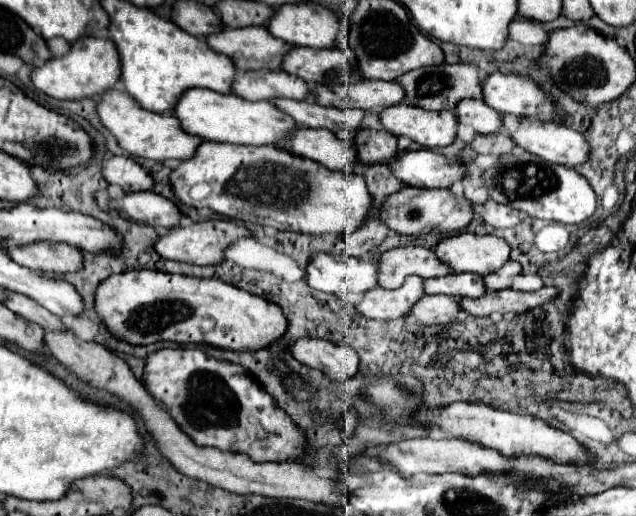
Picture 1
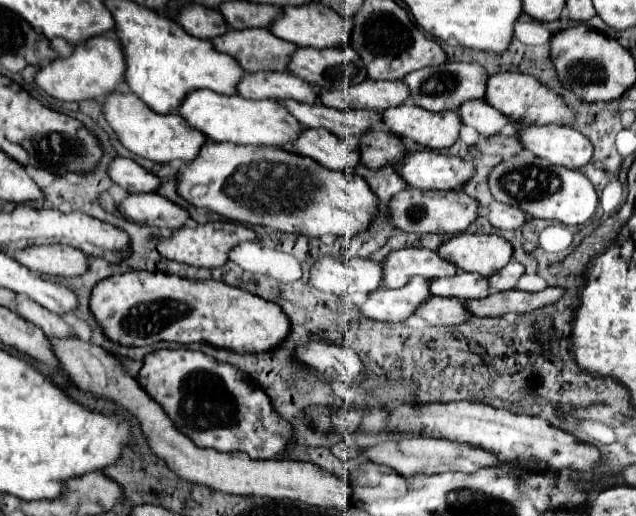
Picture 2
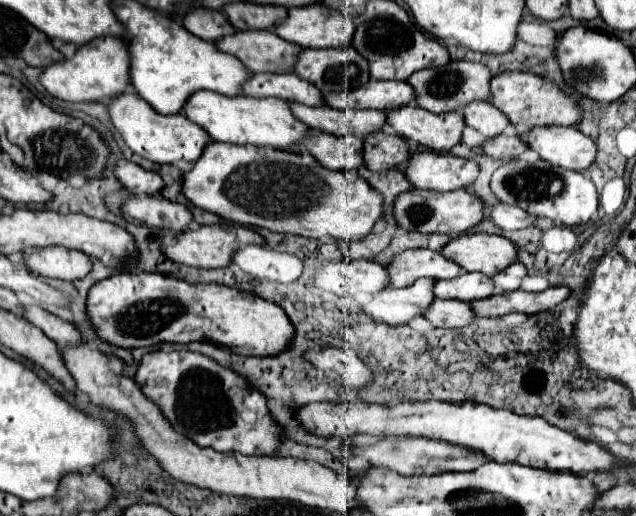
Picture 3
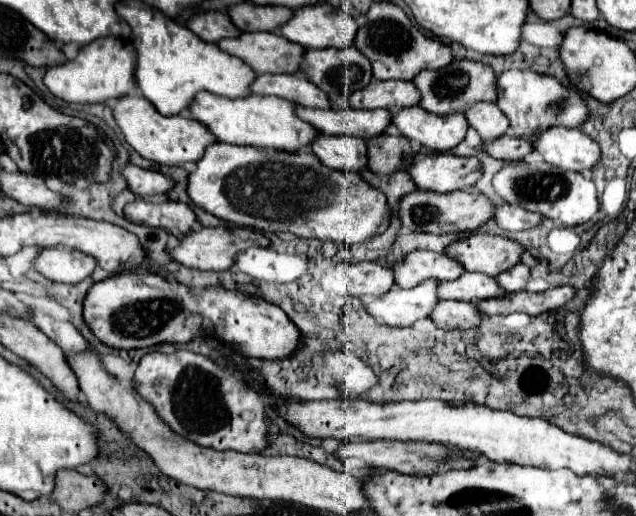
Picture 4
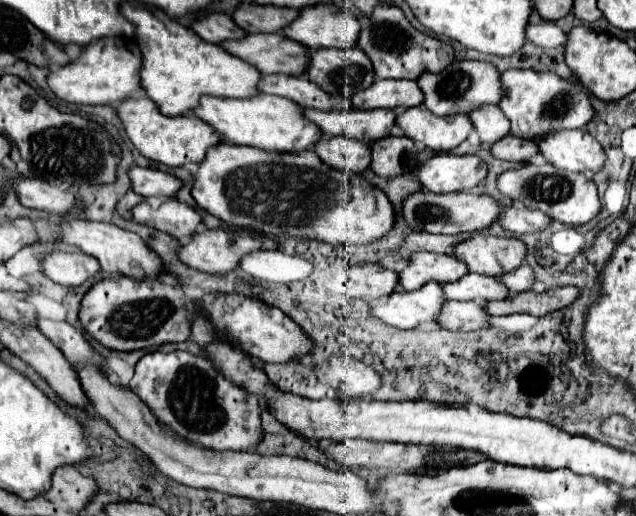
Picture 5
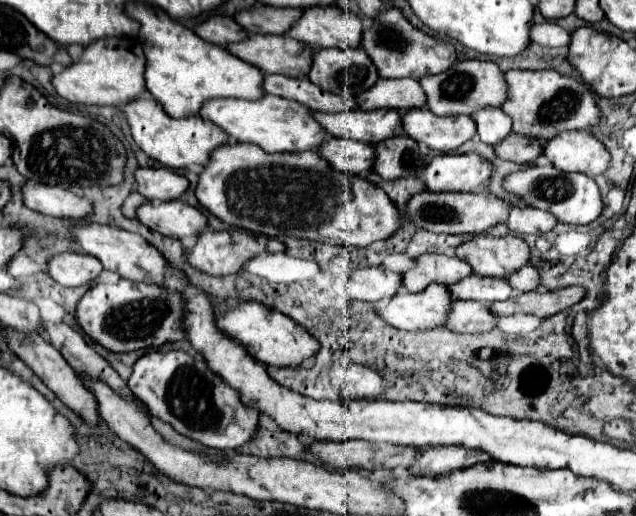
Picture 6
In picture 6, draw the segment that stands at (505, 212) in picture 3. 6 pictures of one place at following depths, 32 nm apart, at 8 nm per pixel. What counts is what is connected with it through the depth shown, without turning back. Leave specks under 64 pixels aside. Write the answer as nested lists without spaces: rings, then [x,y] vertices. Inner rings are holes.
[[[512,208],[510,218],[506,222],[506,226],[520,236],[524,234],[540,236],[544,232],[550,232],[556,224],[558,224],[556,216],[536,208]]]

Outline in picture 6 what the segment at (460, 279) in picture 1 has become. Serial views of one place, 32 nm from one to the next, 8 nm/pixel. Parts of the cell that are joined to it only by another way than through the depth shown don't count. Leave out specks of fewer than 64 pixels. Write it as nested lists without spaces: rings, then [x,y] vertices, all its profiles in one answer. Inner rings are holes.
[[[468,276],[458,284],[448,286],[450,294],[456,296],[456,300],[478,300],[478,302],[498,302],[508,300],[514,292],[510,284],[504,278],[488,278],[488,276]]]

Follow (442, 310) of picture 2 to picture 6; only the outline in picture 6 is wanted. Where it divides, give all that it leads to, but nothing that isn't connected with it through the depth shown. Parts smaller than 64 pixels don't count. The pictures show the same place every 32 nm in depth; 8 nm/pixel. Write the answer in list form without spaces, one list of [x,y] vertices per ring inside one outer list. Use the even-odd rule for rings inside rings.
[[[458,300],[452,304],[452,312],[448,314],[448,330],[452,332],[462,332],[462,334],[482,334],[482,332],[490,332],[496,328],[496,322],[498,318],[490,312],[490,306],[484,304],[484,302],[464,302],[464,300]]]

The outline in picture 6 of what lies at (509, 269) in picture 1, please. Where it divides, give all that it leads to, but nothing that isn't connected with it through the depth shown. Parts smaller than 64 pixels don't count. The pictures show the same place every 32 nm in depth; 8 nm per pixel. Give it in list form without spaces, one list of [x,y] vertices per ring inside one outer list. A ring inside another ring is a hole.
[[[524,266],[520,268],[518,272],[514,272],[510,278],[508,278],[508,284],[516,290],[516,292],[530,292],[530,290],[536,290],[540,286],[540,274],[534,266]]]

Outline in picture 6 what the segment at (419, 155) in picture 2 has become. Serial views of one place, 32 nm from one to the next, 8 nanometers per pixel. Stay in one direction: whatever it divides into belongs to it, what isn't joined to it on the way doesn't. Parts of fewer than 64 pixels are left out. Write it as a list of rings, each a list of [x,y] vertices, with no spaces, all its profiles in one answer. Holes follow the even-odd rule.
[[[440,154],[430,160],[422,180],[432,192],[476,192],[488,186],[494,166],[478,154]]]

